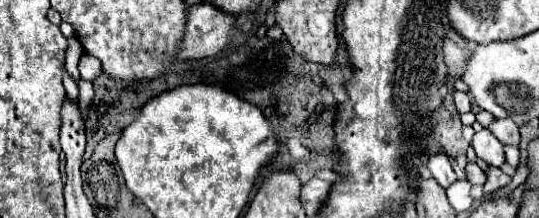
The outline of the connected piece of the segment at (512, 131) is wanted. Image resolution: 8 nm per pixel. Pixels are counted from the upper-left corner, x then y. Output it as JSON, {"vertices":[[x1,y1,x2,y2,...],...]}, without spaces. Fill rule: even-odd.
{"vertices":[[495,120,489,130,495,134,495,138,501,144,509,144,509,146,519,146,519,126,513,120]]}

